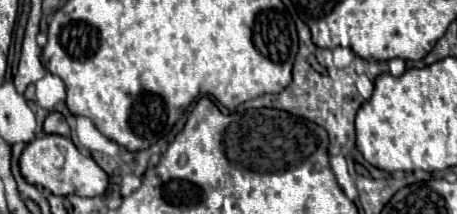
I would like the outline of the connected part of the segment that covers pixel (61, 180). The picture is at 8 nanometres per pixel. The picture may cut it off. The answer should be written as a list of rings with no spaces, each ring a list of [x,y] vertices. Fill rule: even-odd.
[[[41,135],[35,141],[27,143],[25,151],[21,153],[19,167],[21,167],[23,177],[31,185],[39,185],[39,187],[51,191],[53,195],[75,193],[81,197],[95,197],[95,195],[103,195],[109,185],[107,173],[95,163],[95,159],[83,155],[73,145],[73,141],[63,135]]]

